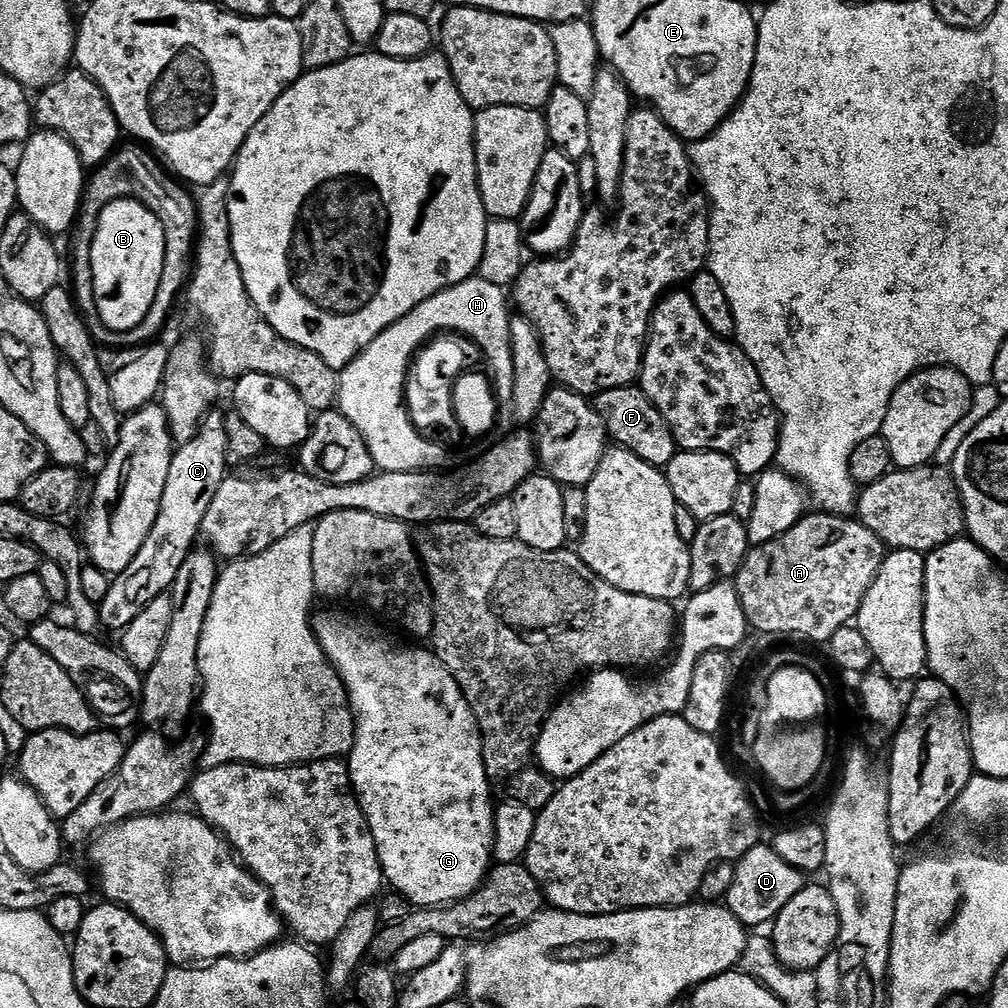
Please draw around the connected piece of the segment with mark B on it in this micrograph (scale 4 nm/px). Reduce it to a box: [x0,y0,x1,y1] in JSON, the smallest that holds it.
[92,200,166,332]

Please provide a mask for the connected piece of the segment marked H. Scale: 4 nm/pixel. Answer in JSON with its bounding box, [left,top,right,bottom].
[336,278,514,472]

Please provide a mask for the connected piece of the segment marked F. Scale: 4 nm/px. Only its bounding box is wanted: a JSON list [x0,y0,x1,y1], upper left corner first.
[594,386,678,470]

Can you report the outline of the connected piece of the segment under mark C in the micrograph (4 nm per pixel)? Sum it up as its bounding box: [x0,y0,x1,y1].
[98,411,230,630]

